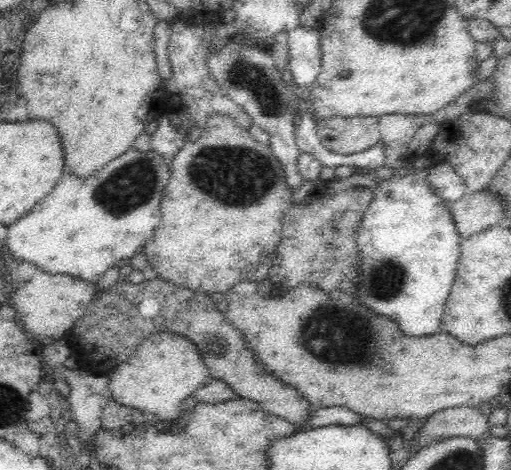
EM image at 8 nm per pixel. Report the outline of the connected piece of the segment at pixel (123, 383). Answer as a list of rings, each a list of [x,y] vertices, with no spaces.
[[[163,331],[145,338],[126,359],[108,374],[108,393],[121,406],[135,408],[159,421],[177,421],[181,403],[201,387],[209,370],[191,340]]]

